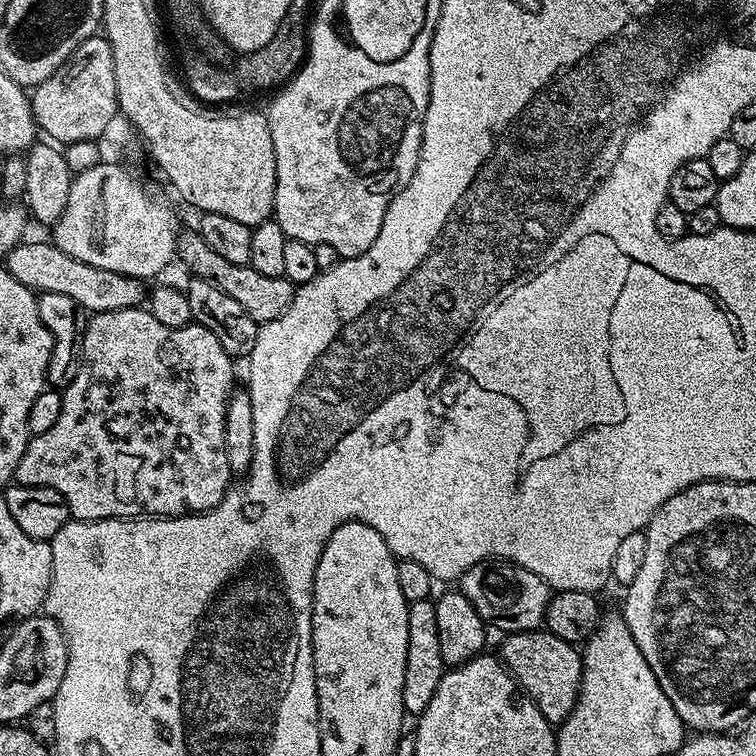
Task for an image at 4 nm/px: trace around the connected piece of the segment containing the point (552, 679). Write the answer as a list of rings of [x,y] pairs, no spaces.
[[[547,630],[509,632],[501,640],[504,641],[498,651],[499,659],[512,673],[524,695],[536,703],[538,710],[542,710],[542,718],[546,718],[553,726],[563,724],[580,696],[584,665],[581,649]]]

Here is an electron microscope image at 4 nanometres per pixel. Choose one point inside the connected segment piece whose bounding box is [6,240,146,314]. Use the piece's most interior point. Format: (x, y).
(41, 267)

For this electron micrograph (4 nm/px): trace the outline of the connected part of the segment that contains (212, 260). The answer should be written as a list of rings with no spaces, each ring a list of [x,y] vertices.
[[[181,231],[177,235],[176,256],[192,271],[193,277],[214,282],[218,290],[230,294],[230,298],[237,300],[242,310],[246,310],[246,314],[250,314],[250,318],[254,318],[254,322],[258,325],[278,318],[284,313],[286,306],[290,306],[294,285],[284,275],[278,278],[266,278],[266,274],[258,274],[258,270],[254,270],[248,264],[226,262],[226,258],[221,258],[214,250],[210,250],[210,246],[206,246],[206,242],[202,242],[199,231]]]

